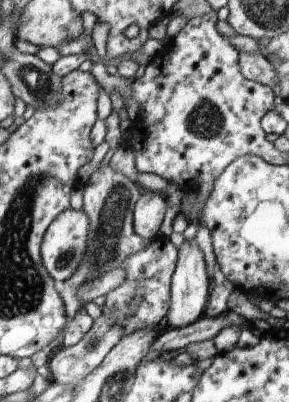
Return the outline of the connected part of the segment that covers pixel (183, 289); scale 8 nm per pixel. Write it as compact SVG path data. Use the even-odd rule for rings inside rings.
M184 239L179 249L179 261L177 261L176 271L172 276L172 303L167 317L168 329L181 329L187 327L195 320L199 319L199 317L205 315L204 312L206 310L210 286L205 271L203 251L201 251L197 241L195 239L192 241Z

